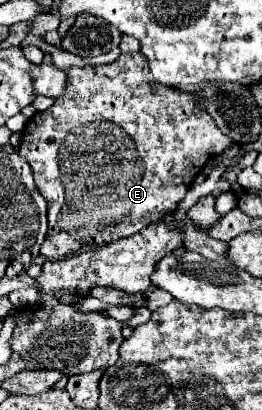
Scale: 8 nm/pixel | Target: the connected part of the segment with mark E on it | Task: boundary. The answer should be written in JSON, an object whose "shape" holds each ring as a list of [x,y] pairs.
{"shape":[[[141,52],[121,54],[115,62],[107,64],[107,66],[85,66],[85,68],[73,66],[73,68],[67,70],[67,78],[69,78],[67,92],[63,96],[59,96],[53,102],[51,108],[43,110],[43,112],[37,112],[27,122],[27,126],[23,130],[23,136],[21,136],[21,144],[19,144],[19,156],[29,162],[31,170],[33,170],[33,176],[35,176],[35,184],[37,184],[41,196],[47,200],[47,206],[49,206],[49,230],[47,230],[47,238],[41,246],[41,258],[47,258],[47,260],[65,258],[69,254],[79,252],[79,248],[97,248],[97,246],[115,242],[119,238],[127,238],[127,236],[137,234],[147,224],[159,220],[165,212],[175,210],[177,204],[185,198],[185,194],[189,190],[189,184],[203,170],[203,166],[207,162],[211,162],[213,158],[217,158],[227,148],[235,146],[235,142],[219,130],[219,126],[207,114],[207,110],[201,108],[195,102],[193,92],[181,92],[177,88],[163,86],[163,84],[151,80],[151,72],[147,68],[147,58]]]}

